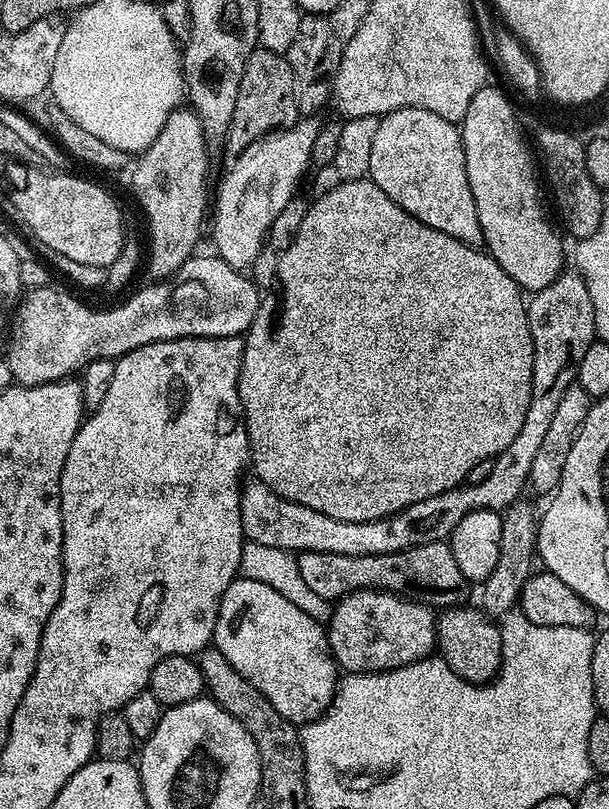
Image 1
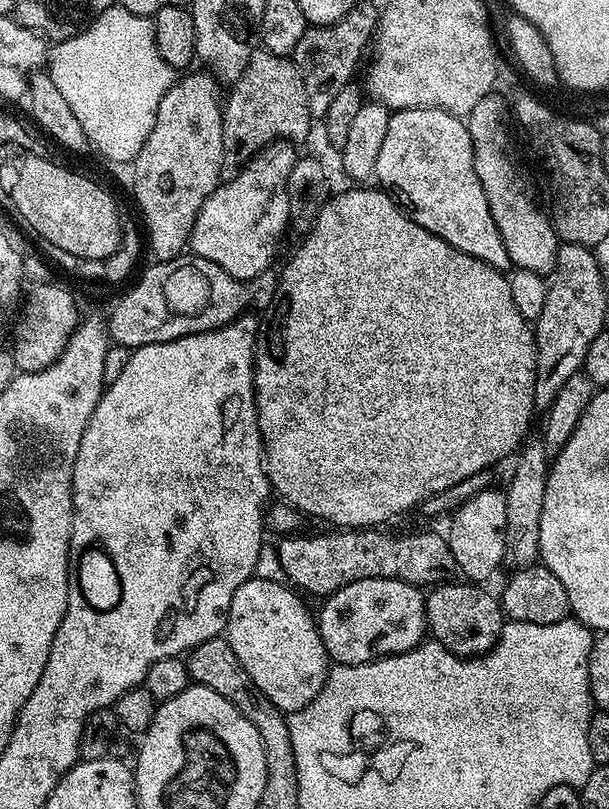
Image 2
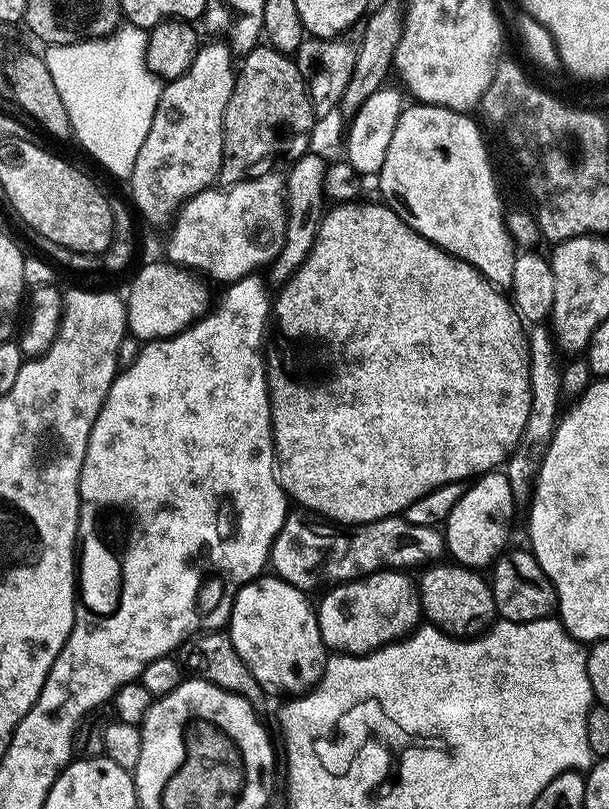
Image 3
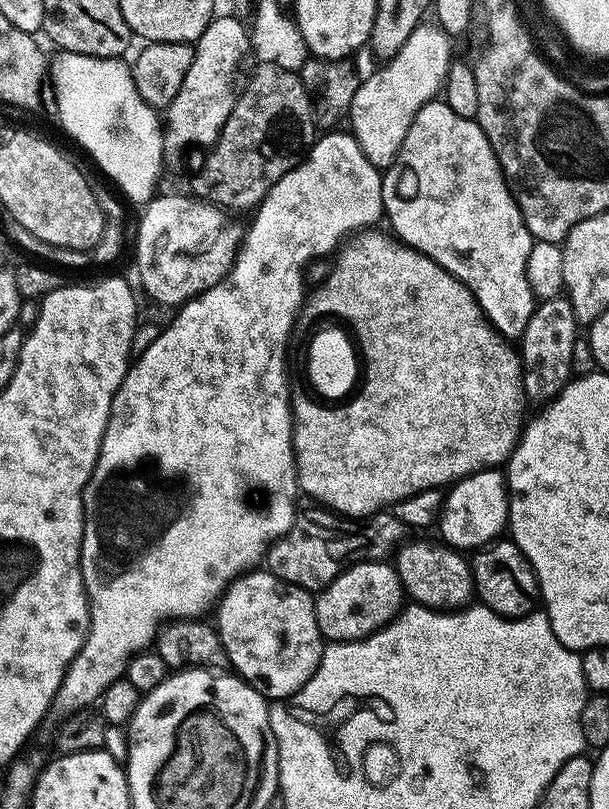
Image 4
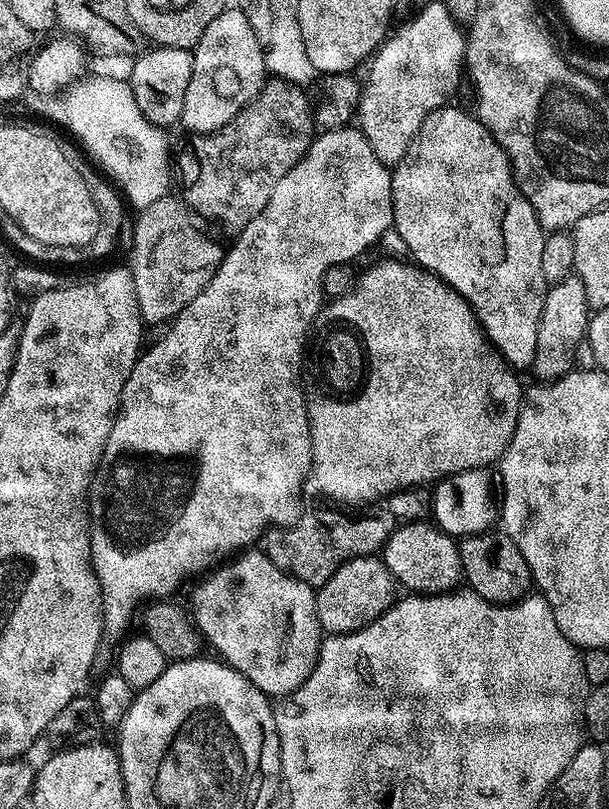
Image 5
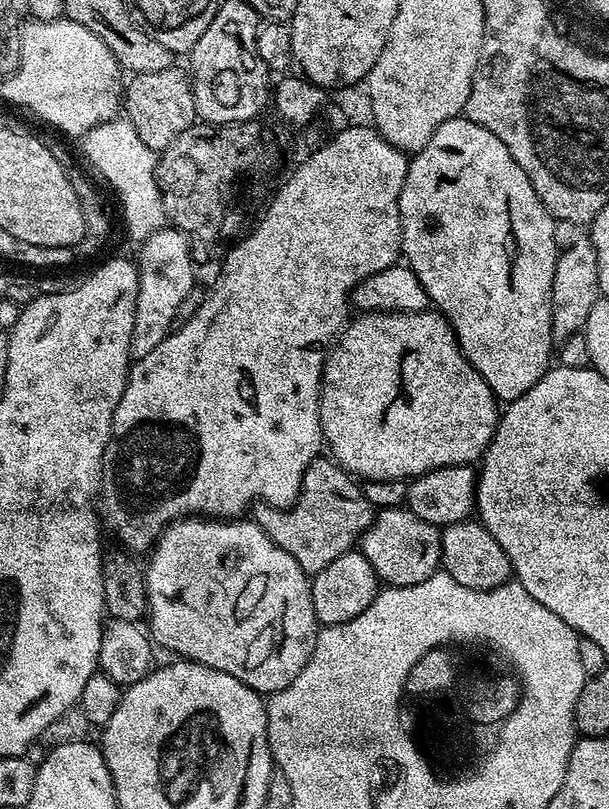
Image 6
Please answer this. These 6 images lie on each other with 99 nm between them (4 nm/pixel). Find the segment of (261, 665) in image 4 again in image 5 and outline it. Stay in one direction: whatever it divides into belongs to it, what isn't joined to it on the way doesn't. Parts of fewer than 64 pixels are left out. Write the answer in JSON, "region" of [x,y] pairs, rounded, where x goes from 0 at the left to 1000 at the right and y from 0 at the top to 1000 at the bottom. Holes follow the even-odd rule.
{"region":[[[432,680],[396,681],[368,696],[348,705],[356,707],[343,706],[333,713],[337,717],[315,732],[312,765],[322,773],[323,782],[333,795],[337,791],[356,806],[350,807],[366,820],[397,832],[425,855],[442,863],[478,860],[496,843],[502,843],[502,838],[509,838],[509,828],[516,828],[525,807],[529,778],[522,769],[517,731],[502,719],[456,705]]]}

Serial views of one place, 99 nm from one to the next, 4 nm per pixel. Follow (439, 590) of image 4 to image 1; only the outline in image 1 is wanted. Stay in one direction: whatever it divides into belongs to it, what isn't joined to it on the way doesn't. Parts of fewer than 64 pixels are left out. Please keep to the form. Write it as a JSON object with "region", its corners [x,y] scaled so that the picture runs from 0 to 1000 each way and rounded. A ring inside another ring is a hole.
{"region":[[[768,750],[731,752],[721,758],[716,768],[719,806],[757,841],[773,845],[798,845],[814,838],[828,816],[821,776],[808,773],[813,771],[810,763],[800,761],[787,750]]]}

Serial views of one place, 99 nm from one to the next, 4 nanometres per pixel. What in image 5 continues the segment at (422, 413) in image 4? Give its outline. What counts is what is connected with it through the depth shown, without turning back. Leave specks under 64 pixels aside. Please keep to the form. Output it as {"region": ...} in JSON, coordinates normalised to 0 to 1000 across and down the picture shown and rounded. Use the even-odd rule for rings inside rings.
{"region":[[[624,321],[619,326],[608,328],[573,361],[562,362],[553,371],[540,370],[516,397],[517,419],[511,422],[509,434],[496,455],[499,496],[512,543],[512,583],[516,593],[519,588],[525,597],[527,606],[535,612],[560,618],[552,621],[565,625],[604,625],[612,621],[629,619],[662,603],[709,601],[719,593],[744,588],[747,583],[813,575],[834,555],[851,522],[857,493],[857,478],[854,480],[854,470],[847,466],[852,464],[836,455],[821,436],[803,425],[801,417],[795,414],[795,407],[783,398],[778,383],[765,373],[765,368],[759,368],[759,363],[752,363],[731,346],[721,346],[713,337],[681,325],[668,325],[662,326],[657,321]]]}

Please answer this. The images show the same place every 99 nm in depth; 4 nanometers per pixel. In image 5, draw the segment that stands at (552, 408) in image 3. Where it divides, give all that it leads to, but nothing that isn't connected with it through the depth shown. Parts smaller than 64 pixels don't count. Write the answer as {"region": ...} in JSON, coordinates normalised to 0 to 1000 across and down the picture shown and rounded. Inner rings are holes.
{"region":[[[926,341],[895,360],[890,393],[883,393],[883,428],[877,433],[877,447],[870,456],[882,471],[915,470],[941,459],[943,433],[949,433],[949,423],[964,417],[967,394],[969,377],[962,368],[962,354],[956,354],[951,341]]]}

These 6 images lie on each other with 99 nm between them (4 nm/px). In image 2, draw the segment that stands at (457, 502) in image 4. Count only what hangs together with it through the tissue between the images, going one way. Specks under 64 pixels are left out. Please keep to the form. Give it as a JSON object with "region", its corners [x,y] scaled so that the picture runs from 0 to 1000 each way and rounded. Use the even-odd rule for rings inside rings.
{"region":[[[813,602],[800,603],[796,608],[778,611],[747,633],[741,634],[742,649],[732,656],[732,666],[739,675],[739,685],[745,685],[745,695],[757,708],[762,707],[770,718],[795,719],[800,712],[813,710],[828,697],[828,666],[831,665],[831,616],[828,608]]]}

